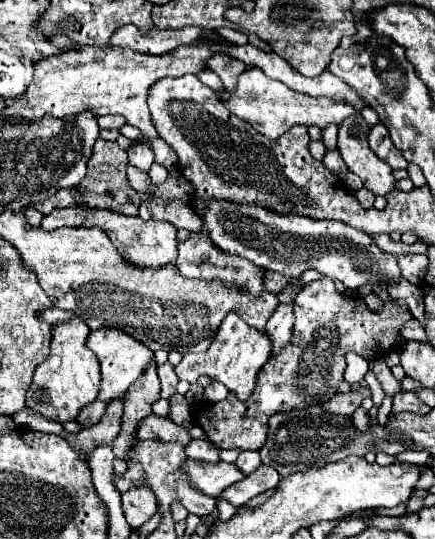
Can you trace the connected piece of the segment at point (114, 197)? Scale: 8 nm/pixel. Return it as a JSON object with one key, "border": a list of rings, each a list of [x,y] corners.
{"border":[[[98,139],[94,145],[94,153],[88,161],[88,173],[82,179],[82,183],[76,187],[76,191],[80,193],[78,205],[88,207],[88,209],[108,209],[108,211],[116,211],[122,215],[138,215],[138,207],[142,199],[128,185],[126,167],[128,167],[128,153],[120,149],[118,143]]]}

